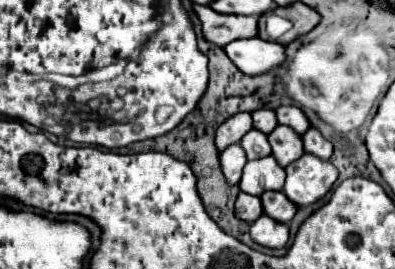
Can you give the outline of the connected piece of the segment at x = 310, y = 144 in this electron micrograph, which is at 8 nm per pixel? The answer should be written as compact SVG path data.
M310 127L310 129L302 135L302 141L304 141L304 151L306 151L306 153L316 155L318 159L324 159L324 161L328 161L328 159L332 157L332 143L326 141L318 129Z

